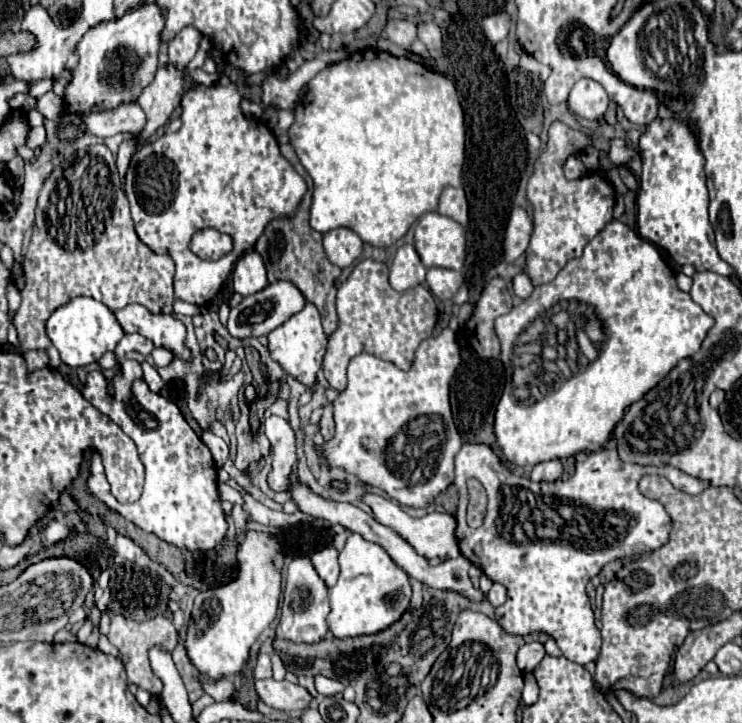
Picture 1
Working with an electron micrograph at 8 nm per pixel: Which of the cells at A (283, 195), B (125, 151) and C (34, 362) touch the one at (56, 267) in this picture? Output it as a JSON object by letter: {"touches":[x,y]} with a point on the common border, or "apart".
{"A":{"touches":[144,243]},"B":{"touches":[117,168]},"C":{"touches":[39,348]}}

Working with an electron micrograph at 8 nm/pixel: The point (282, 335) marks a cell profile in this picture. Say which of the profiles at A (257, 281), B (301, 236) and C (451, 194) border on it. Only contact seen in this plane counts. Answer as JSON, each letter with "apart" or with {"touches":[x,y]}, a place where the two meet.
{"A":"apart","B":{"touches":[320,318]},"C":"apart"}

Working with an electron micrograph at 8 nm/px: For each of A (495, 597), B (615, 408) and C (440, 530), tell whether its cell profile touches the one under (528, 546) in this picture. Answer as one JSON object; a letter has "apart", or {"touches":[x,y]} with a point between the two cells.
{"A":{"touches":[506,592]},"B":{"touches":[596,451]},"C":{"touches":[455,536]}}

